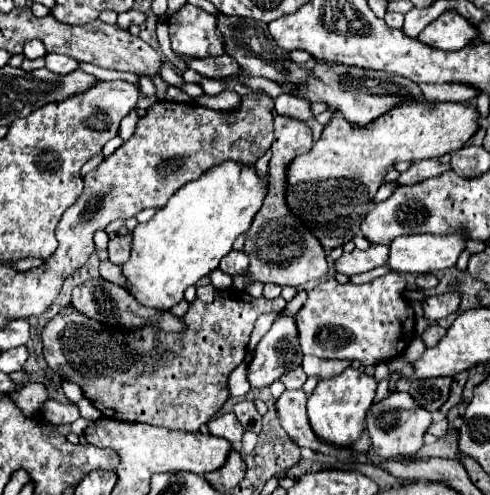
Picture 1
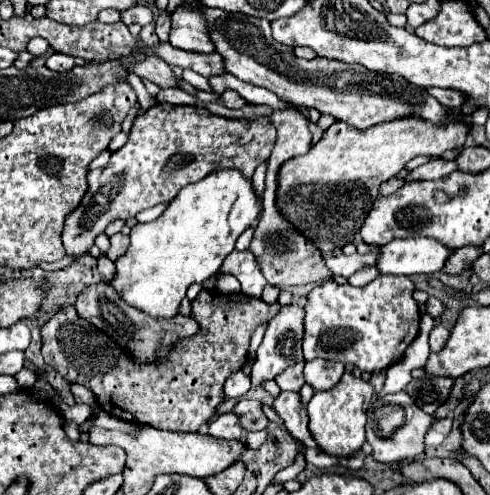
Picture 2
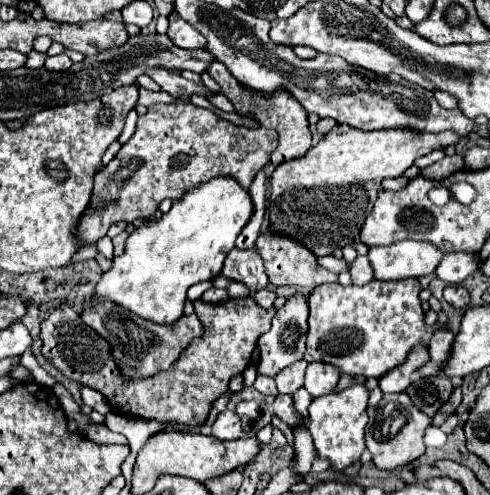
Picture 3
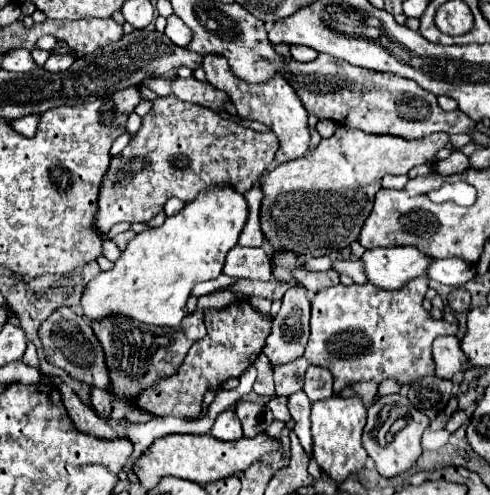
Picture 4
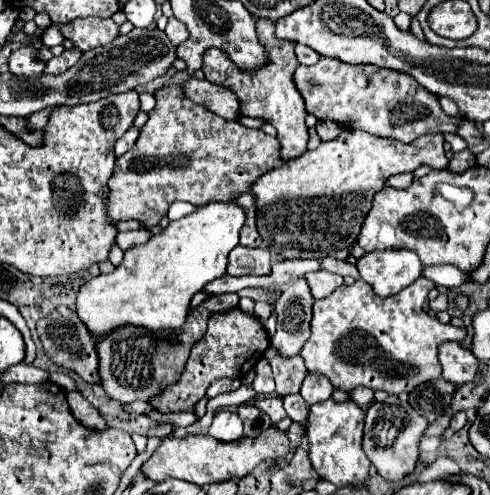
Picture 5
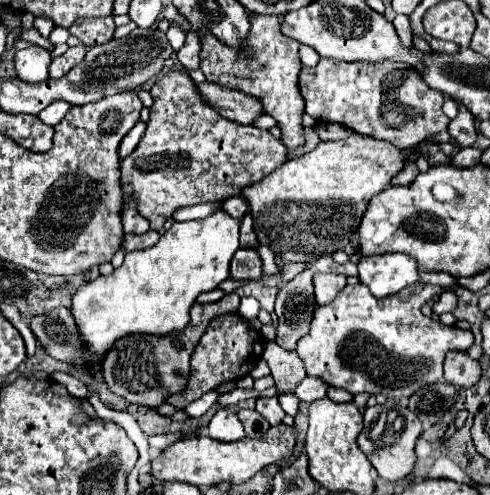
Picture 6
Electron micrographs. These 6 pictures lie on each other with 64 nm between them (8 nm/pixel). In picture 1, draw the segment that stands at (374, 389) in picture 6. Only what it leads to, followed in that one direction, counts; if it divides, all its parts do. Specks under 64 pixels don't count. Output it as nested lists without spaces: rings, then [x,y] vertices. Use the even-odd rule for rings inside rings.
[[[388,272],[362,286],[340,284],[334,278],[320,282],[308,292],[306,304],[296,314],[304,356],[358,360],[364,368],[400,356],[416,330],[416,314],[404,290],[406,280],[398,272]]]

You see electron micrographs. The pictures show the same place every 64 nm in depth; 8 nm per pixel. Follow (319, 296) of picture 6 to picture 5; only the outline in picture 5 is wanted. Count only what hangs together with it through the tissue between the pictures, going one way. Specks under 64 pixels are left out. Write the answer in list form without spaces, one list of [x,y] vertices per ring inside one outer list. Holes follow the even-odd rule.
[[[316,272],[316,274],[306,274],[306,280],[310,284],[314,300],[322,300],[324,296],[330,296],[336,288],[344,284],[344,278],[338,274],[330,272]]]

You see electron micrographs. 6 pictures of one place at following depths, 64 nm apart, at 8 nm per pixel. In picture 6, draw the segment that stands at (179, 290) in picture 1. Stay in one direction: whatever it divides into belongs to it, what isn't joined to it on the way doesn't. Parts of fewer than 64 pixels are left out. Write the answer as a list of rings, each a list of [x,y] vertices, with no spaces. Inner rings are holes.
[[[224,210],[204,220],[176,222],[166,234],[160,236],[160,240],[152,248],[126,252],[124,264],[116,268],[110,276],[98,276],[96,280],[82,284],[82,288],[76,290],[70,308],[84,346],[82,366],[90,370],[100,370],[104,356],[124,336],[132,336],[136,332],[164,336],[174,330],[184,330],[190,320],[190,306],[196,302],[198,294],[216,290],[224,280],[230,278],[230,260],[240,248],[238,228],[238,220],[228,216]]]

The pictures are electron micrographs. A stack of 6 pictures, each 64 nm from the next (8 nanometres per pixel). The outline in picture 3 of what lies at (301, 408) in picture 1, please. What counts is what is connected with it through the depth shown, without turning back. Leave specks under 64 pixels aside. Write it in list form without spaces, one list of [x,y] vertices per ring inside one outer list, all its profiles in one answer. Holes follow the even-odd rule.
[[[278,394],[272,402],[272,412],[274,416],[278,416],[282,422],[286,422],[290,428],[296,428],[300,422],[300,416],[296,414],[294,406],[292,406],[292,396],[288,394]]]

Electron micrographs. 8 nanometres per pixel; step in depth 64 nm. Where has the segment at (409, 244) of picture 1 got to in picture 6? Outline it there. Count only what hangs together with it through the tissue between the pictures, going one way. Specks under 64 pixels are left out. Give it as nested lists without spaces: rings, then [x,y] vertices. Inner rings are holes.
[[[404,254],[364,256],[358,264],[358,278],[376,298],[386,298],[418,280],[416,262]]]

